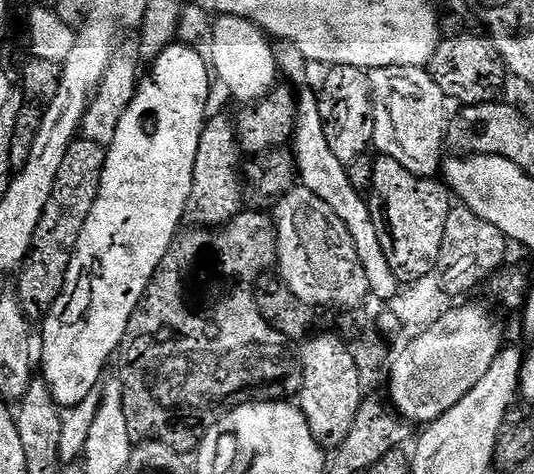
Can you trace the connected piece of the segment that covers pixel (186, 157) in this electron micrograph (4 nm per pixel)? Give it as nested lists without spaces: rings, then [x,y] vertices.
[[[182,41],[171,43],[158,59],[153,60],[152,67],[150,76],[139,82],[134,100],[124,117],[120,117],[120,125],[116,125],[116,137],[112,137],[106,147],[106,164],[96,205],[92,205],[84,229],[80,229],[80,241],[72,265],[68,265],[64,289],[40,323],[40,375],[63,409],[80,405],[80,401],[99,390],[106,362],[113,355],[115,358],[121,348],[128,321],[186,217],[196,169],[196,149],[200,149],[200,133],[208,118],[206,106],[210,103],[212,71],[207,56],[194,47],[185,47]]]

